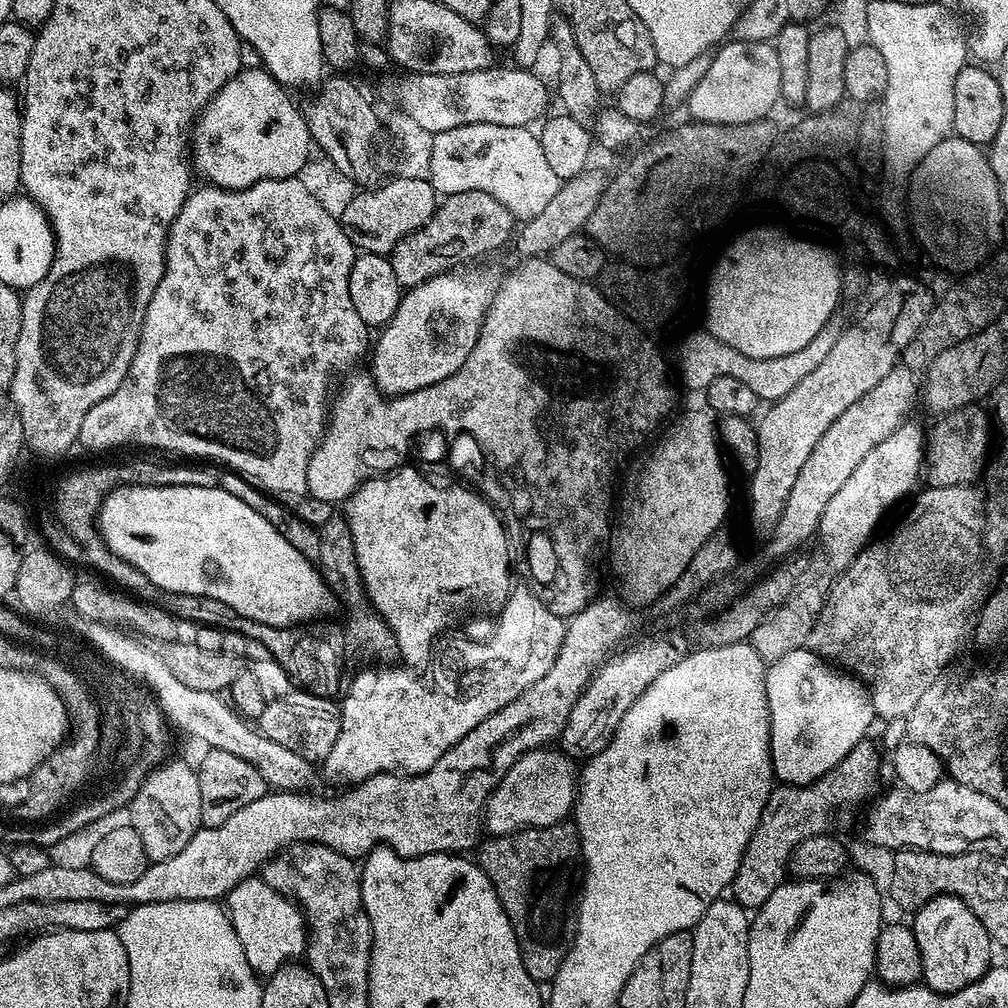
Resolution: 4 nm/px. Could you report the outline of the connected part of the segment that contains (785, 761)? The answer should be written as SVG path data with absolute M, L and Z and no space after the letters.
M805 646L790 650L790 654L771 661L764 674L770 722L772 774L784 786L813 784L815 780L835 769L832 765L832 676L828 676L824 668L820 668L822 661L823 656L817 656L811 648Z

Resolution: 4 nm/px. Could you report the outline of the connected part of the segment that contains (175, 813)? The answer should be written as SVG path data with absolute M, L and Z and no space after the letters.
M169 759L160 764L146 778L134 800L128 804L133 822L131 828L142 838L149 861L174 858L196 831L201 828L202 798L198 794L196 768L184 760Z

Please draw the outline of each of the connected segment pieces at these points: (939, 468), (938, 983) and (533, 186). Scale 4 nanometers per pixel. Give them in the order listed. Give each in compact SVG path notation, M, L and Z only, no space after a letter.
M965 406L962 408L954 408L952 409L951 412L943 413L943 415L941 415L939 419L937 419L940 421L938 421L937 424L934 425L932 429L930 427L927 429L926 443L924 445L924 463L922 465L922 476L925 481L928 479L927 483L929 485L941 488L942 486L948 486L950 484L967 484L977 479L980 473L983 472L984 465L990 456L990 448L988 452L988 416L986 413L983 412L982 409L976 407L980 406Z
M936 896L928 900L916 909L910 927L918 942L923 983L932 992L947 994L962 990L982 979L993 963L994 941L986 926L982 926L966 902L956 896Z
M467 124L454 130L437 132L433 138L433 158L430 160L430 176L433 188L441 197L462 194L466 190L482 190L490 194L512 212L517 221L523 222L542 214L542 210L558 194L562 181L542 155L540 137L527 127L498 126L497 124Z

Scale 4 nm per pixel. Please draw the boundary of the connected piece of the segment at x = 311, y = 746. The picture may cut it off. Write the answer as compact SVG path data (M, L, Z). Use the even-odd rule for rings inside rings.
M293 690L287 696L268 701L258 721L259 731L266 738L278 742L278 746L286 746L286 750L292 750L309 762L323 762L330 750L334 750L340 729L340 713L337 705L332 703L331 699Z

